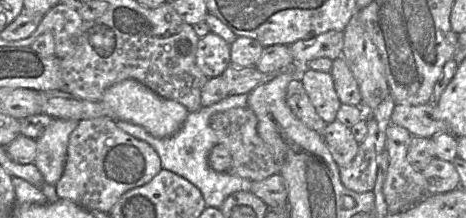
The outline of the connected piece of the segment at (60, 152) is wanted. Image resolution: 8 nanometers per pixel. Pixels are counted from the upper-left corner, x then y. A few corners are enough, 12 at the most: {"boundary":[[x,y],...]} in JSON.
{"boundary":[[53,118],[36,139],[33,164],[55,186],[78,121]]}

